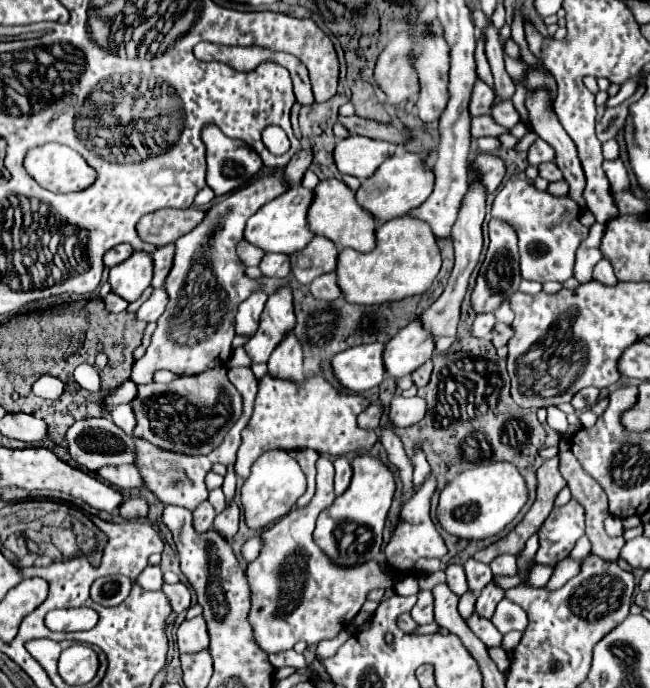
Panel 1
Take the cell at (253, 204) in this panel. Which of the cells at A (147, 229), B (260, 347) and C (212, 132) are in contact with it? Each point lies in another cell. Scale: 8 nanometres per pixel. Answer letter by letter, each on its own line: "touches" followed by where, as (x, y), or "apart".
A: touches (193, 227)
B: touches (277, 288)
C: touches (237, 189)

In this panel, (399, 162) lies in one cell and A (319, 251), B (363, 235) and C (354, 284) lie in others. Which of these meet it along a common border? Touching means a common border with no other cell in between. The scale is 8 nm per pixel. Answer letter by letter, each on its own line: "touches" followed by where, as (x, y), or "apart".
A: apart
B: touches (365, 208)
C: touches (393, 218)

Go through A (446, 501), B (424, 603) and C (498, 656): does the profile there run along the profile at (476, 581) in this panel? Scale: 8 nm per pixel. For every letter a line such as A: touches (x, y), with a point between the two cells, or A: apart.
A: apart
B: apart
C: apart

